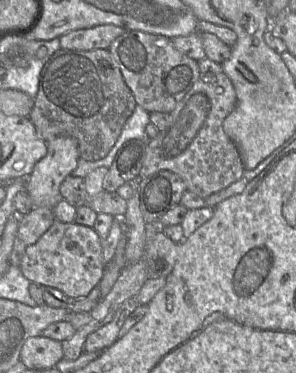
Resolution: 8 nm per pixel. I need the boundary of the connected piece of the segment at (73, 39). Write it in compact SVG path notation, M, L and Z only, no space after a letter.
M112 24L67 32L59 37L62 49L95 50L108 49L111 43L125 33L126 29Z

